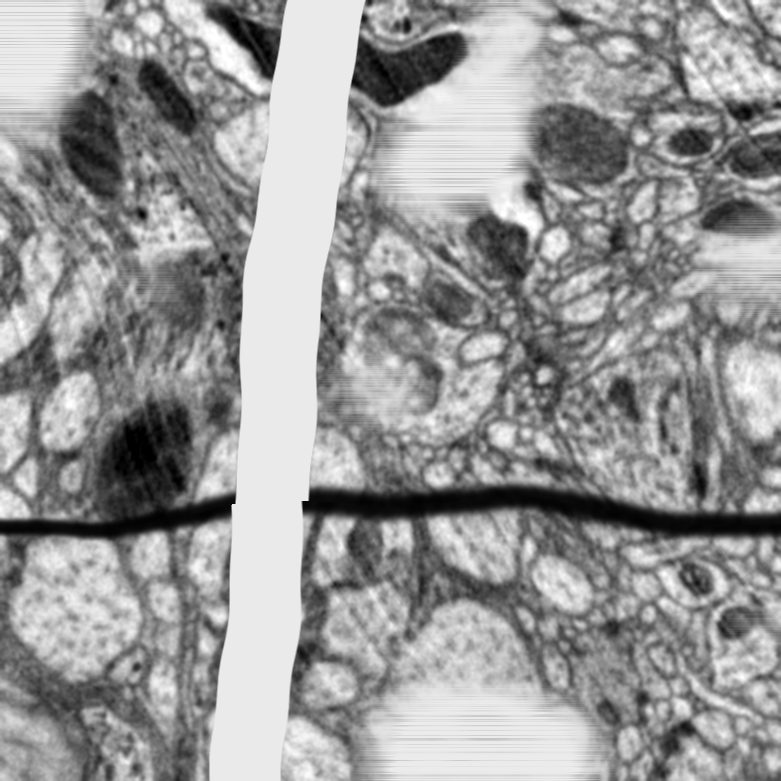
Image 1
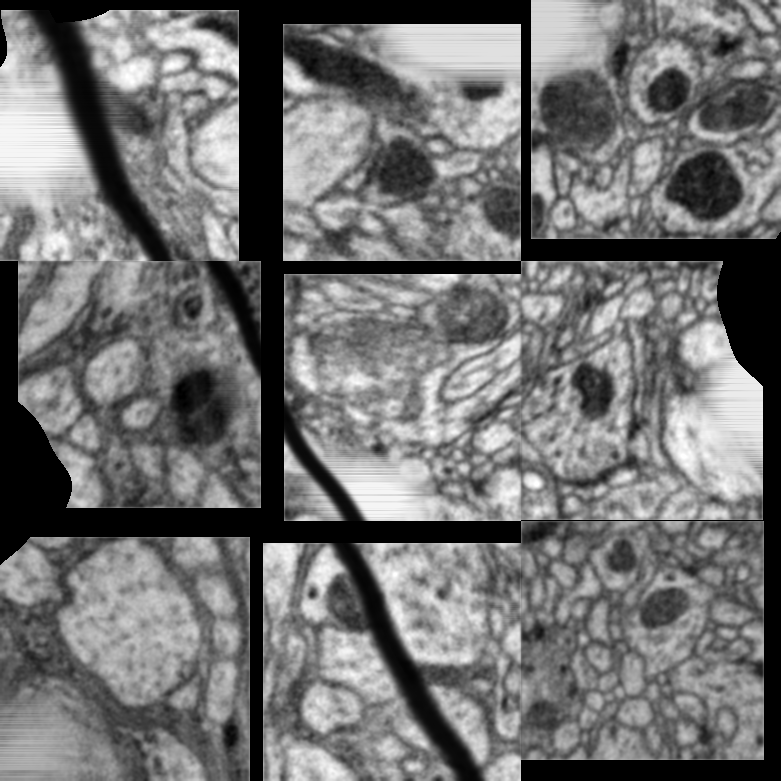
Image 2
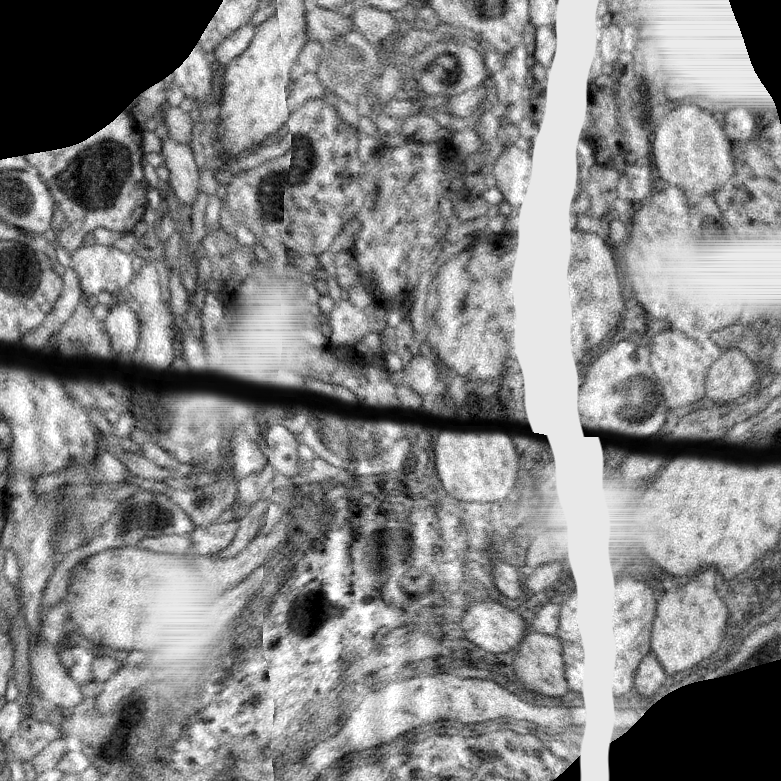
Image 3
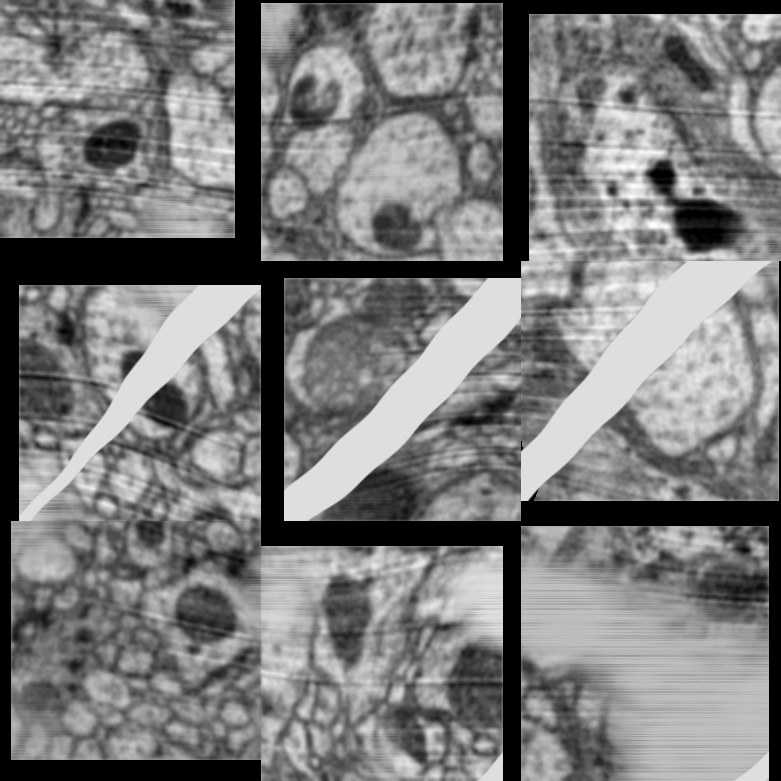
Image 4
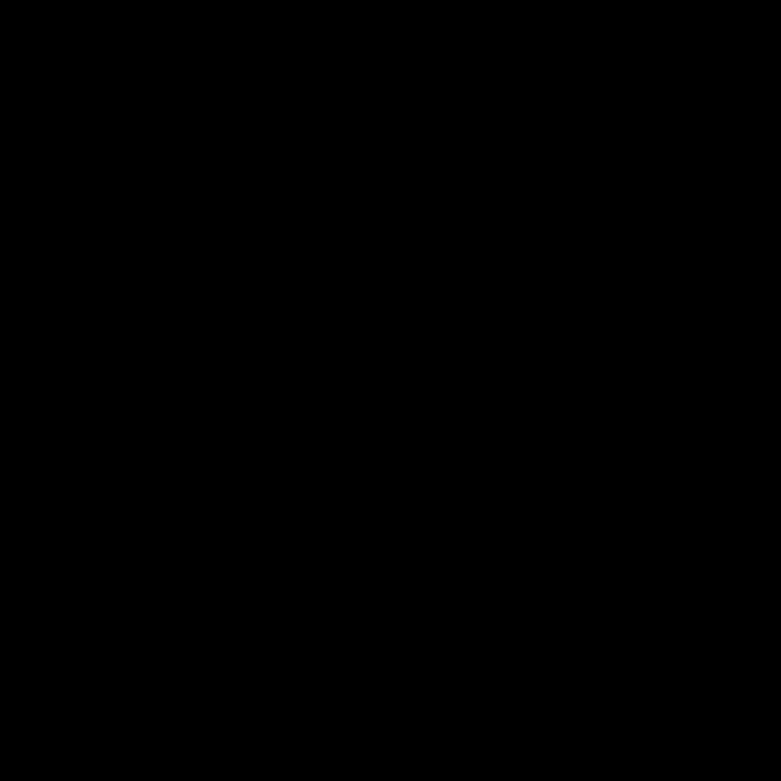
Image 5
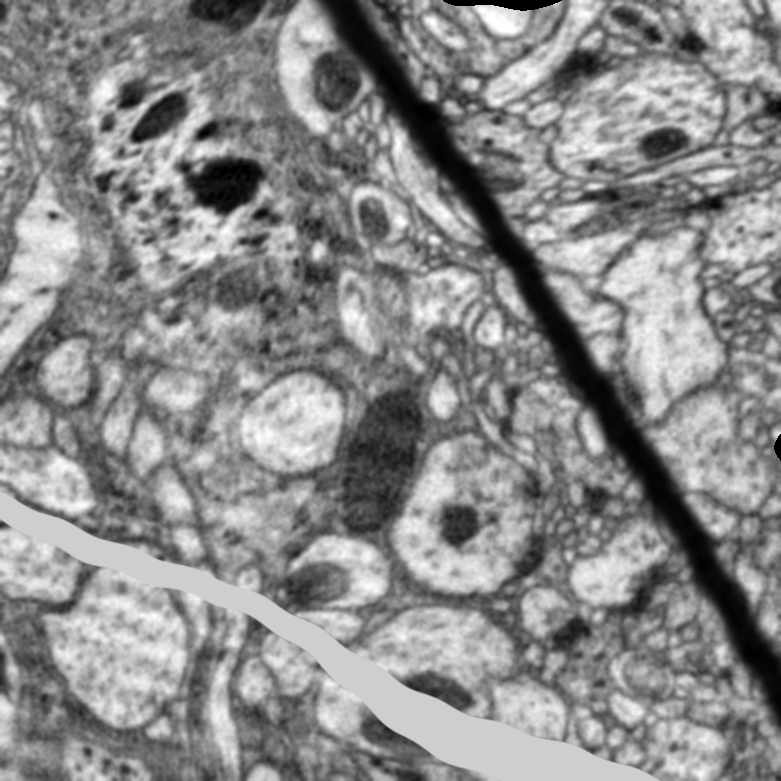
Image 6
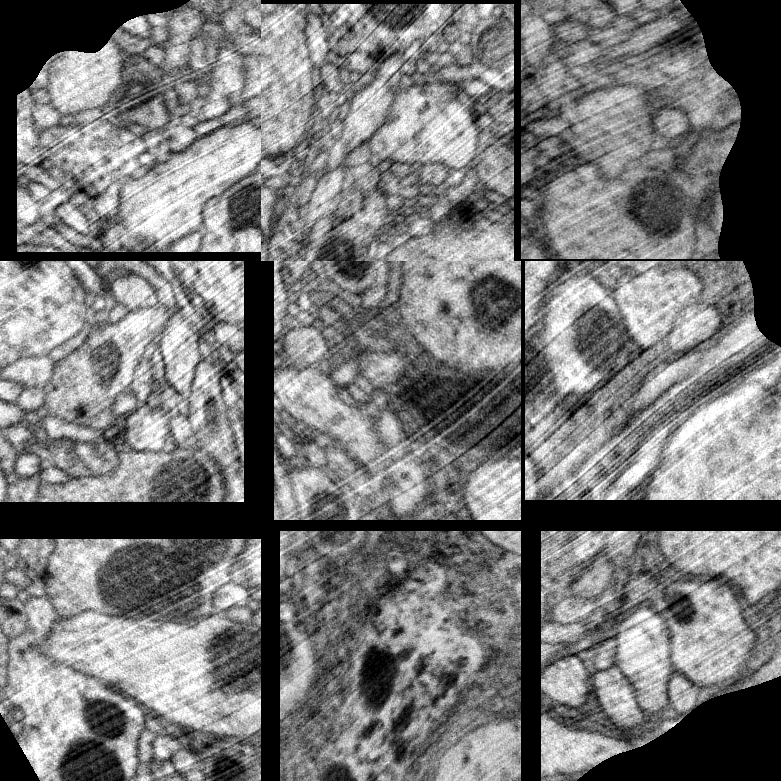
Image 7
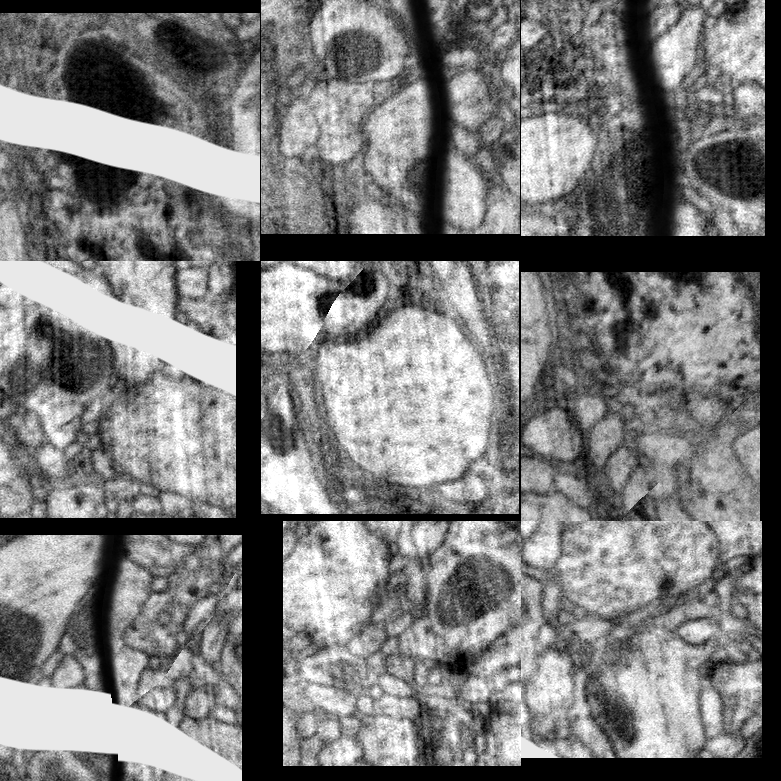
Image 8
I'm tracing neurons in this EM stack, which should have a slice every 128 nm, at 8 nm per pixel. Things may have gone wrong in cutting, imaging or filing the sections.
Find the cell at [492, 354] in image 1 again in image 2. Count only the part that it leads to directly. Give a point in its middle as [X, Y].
[477, 372]

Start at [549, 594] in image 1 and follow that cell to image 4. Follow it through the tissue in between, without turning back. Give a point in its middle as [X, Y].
[50, 560]

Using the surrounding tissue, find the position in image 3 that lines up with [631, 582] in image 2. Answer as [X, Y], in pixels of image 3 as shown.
[470, 42]

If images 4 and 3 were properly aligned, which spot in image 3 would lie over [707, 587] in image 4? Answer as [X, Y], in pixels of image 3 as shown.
[395, 563]

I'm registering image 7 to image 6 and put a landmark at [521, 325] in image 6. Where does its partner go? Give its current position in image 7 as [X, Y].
[292, 307]

